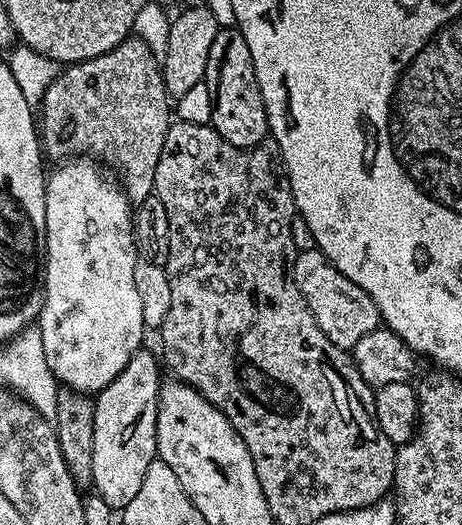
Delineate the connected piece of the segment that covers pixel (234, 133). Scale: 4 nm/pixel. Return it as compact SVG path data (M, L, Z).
M220 28L213 47L209 47L209 63L205 78L213 95L213 115L210 126L217 130L225 143L233 143L238 149L252 149L268 140L267 112L261 99L261 87L253 71L253 55L249 55L249 43L238 28Z

